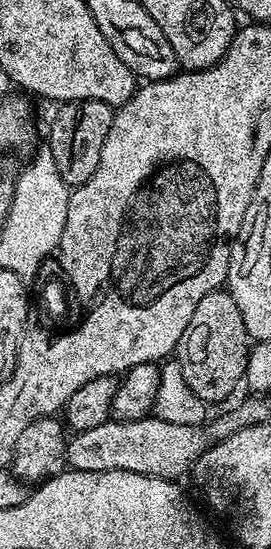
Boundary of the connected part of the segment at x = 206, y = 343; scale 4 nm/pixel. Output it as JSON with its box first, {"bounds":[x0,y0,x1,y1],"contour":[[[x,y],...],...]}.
{"bounds":[177,289,252,405],"contour":[[[220,289],[201,297],[197,309],[193,309],[193,321],[189,321],[177,348],[177,362],[189,389],[204,403],[214,405],[241,387],[247,374],[247,352],[252,346],[237,301]]]}

